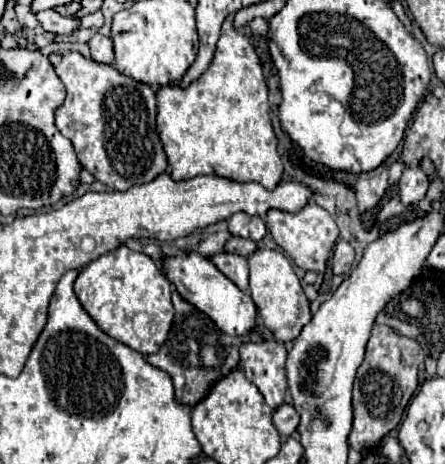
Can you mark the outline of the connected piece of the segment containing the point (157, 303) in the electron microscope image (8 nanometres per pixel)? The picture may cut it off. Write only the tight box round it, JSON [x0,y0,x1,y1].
[75,245,173,355]

